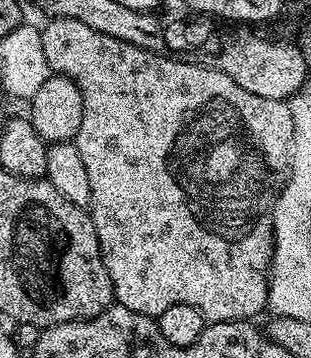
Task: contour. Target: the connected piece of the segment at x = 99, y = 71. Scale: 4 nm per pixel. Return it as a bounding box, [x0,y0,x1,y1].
[40,16,294,324]

